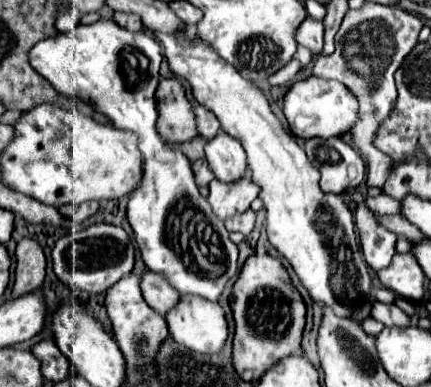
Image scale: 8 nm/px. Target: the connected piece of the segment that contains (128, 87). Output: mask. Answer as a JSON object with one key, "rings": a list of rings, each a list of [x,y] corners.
{"rings":[[[100,19],[92,25],[76,25],[66,33],[58,32],[52,39],[44,39],[36,43],[30,51],[32,67],[48,79],[56,91],[68,97],[80,97],[100,113],[112,119],[116,129],[134,131],[138,137],[138,149],[142,153],[142,181],[138,189],[128,199],[128,223],[134,231],[134,239],[140,247],[142,261],[146,269],[162,275],[180,295],[200,295],[204,299],[218,301],[230,277],[236,275],[236,259],[238,247],[230,241],[224,221],[218,219],[210,203],[198,193],[192,167],[188,157],[176,147],[162,141],[156,121],[158,121],[158,103],[156,103],[156,87],[158,87],[158,69],[162,63],[162,47],[160,43],[144,31],[132,33],[118,27],[112,19]]]}

